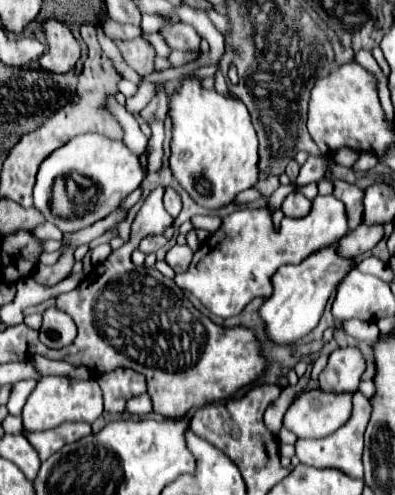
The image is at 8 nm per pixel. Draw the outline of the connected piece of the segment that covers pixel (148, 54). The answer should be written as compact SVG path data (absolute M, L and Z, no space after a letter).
M144 39L124 41L124 51L126 51L126 57L130 59L130 65L132 67L138 65L140 75L146 75L146 73L150 73L154 69L154 63L150 63L150 61L154 61L154 49Z

